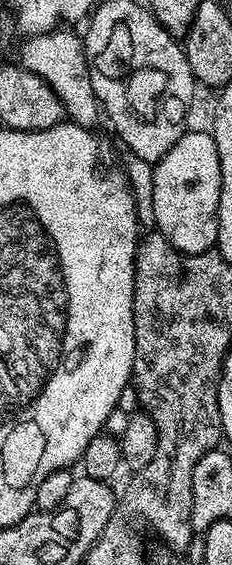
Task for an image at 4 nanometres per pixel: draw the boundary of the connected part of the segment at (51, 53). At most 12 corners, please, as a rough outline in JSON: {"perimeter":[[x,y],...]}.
{"perimeter":[[33,34],[22,68],[56,91],[73,124],[92,129],[100,106],[83,38]]}

